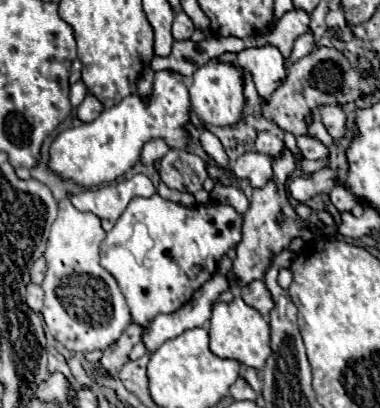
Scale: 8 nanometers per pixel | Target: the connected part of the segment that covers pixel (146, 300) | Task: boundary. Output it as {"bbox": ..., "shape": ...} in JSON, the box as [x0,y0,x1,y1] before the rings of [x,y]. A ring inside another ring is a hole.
{"bbox":[100,193,242,327],"shape":[[[154,193],[152,197],[134,197],[130,201],[114,229],[100,245],[100,263],[116,277],[128,301],[132,319],[146,327],[158,313],[172,313],[182,307],[192,293],[212,277],[220,257],[230,247],[236,247],[240,237],[242,215],[230,205],[206,203],[204,207],[198,205],[190,209]],[[138,223],[144,223],[152,237],[152,247],[144,257],[140,247],[142,243],[132,241],[134,227]]]}

